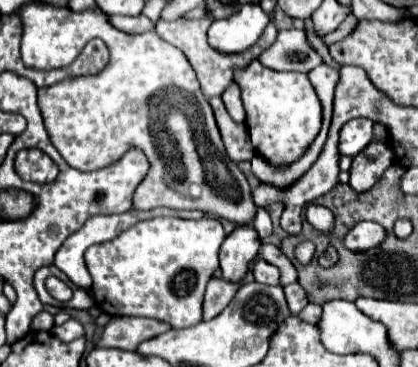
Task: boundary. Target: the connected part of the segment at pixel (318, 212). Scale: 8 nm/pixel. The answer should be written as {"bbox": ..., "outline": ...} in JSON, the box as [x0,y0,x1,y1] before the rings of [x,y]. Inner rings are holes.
{"bbox":[306,205,334,231],"outline":[[[310,205],[306,209],[306,215],[308,215],[308,221],[320,231],[330,231],[330,227],[334,225],[334,215],[330,215],[330,211],[326,211],[326,207]]]}

